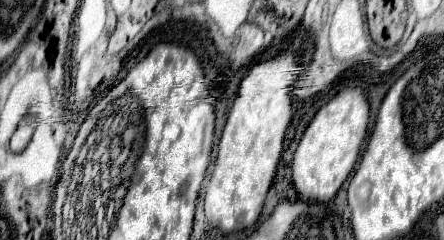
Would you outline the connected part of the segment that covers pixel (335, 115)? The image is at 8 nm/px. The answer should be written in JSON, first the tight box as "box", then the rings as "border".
{"box":[293,87,369,203],"border":[[[359,87],[339,91],[327,105],[323,105],[315,113],[293,157],[293,187],[301,199],[327,203],[337,195],[343,181],[355,167],[361,143],[367,135],[367,125],[369,101]]]}

